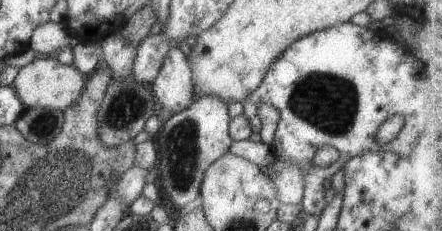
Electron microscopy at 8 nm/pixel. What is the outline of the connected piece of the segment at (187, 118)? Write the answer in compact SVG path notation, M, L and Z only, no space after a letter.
M202 95L187 108L172 114L161 125L156 138L159 171L159 187L166 193L174 211L184 208L200 195L206 169L222 155L229 153L234 139L230 137L229 124L232 116L226 103L216 95Z

